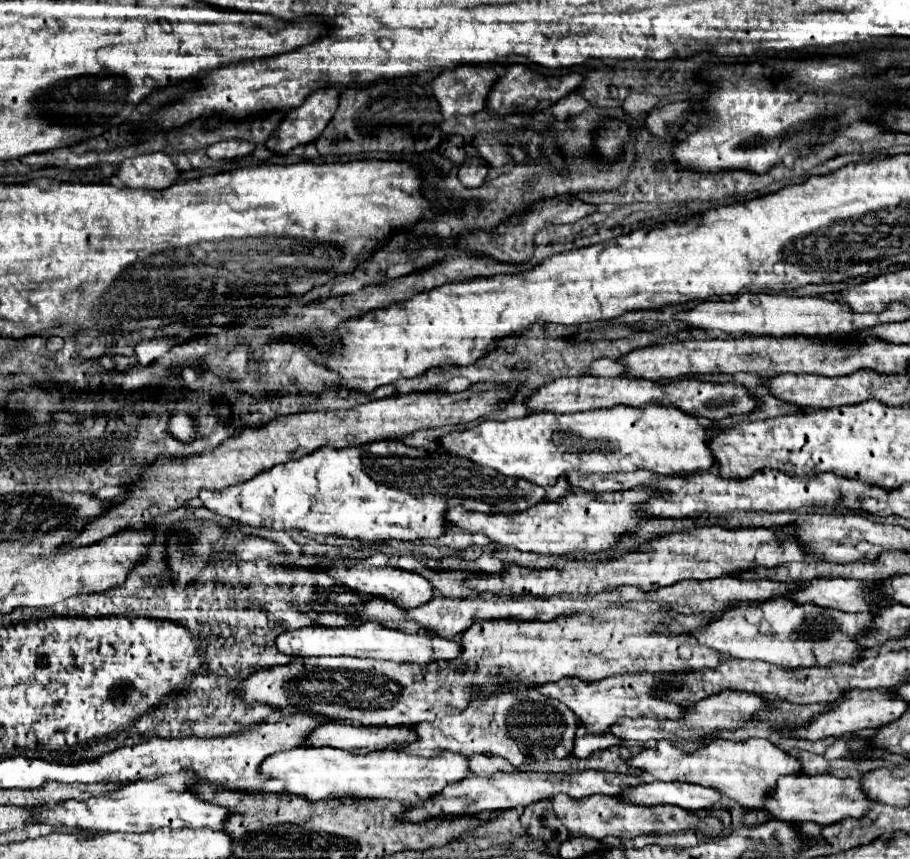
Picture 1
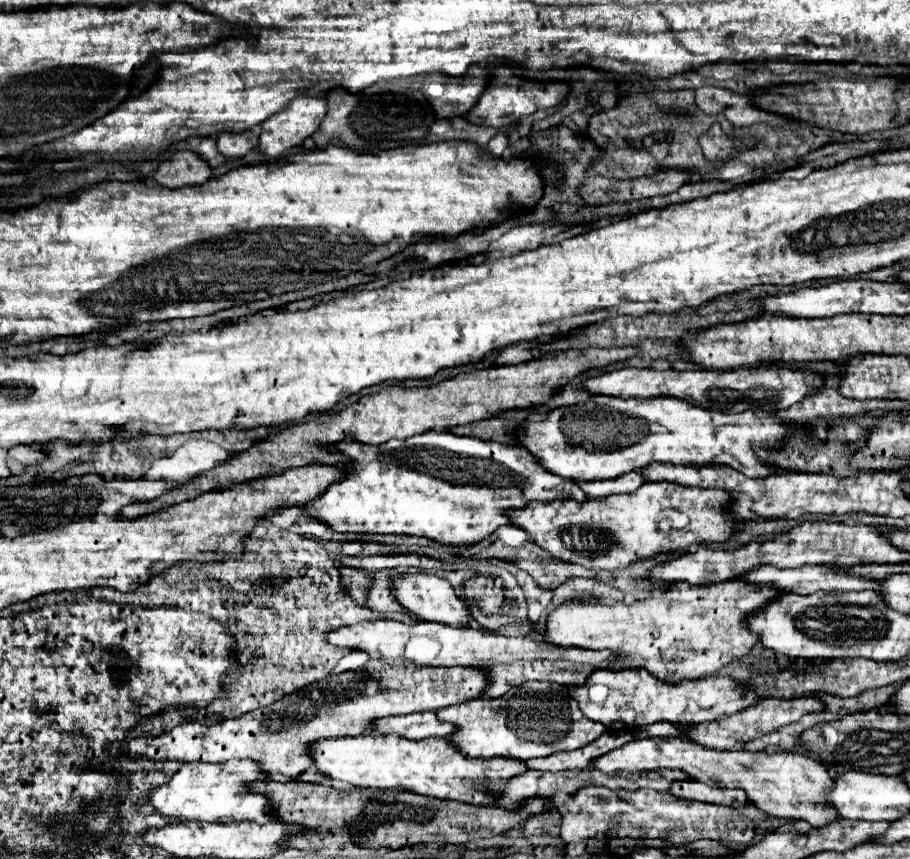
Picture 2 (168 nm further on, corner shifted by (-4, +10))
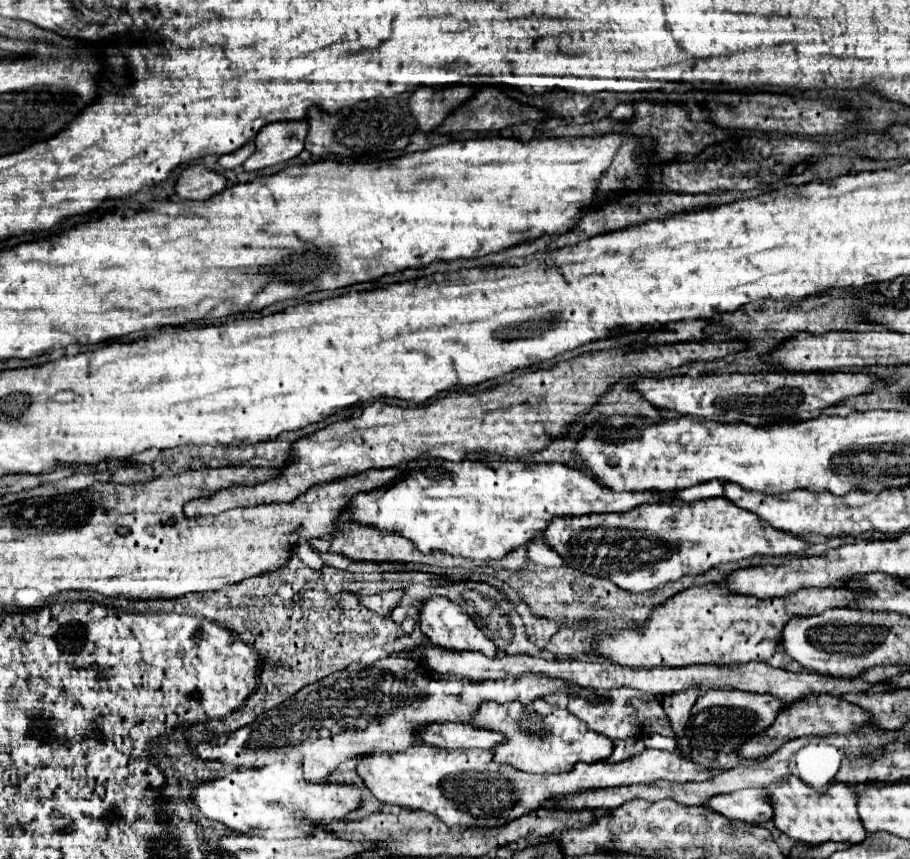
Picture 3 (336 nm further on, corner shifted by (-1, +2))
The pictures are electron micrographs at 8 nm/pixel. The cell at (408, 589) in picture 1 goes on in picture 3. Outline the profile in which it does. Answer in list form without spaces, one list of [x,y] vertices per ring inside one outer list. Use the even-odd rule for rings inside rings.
[[[430,597],[422,603],[420,609],[420,629],[422,633],[430,639],[430,643],[444,647],[444,649],[472,649],[472,651],[482,651],[488,657],[496,655],[496,645],[484,635],[482,629],[478,629],[478,625],[472,621],[472,617],[464,611],[464,607],[460,607],[458,603],[446,599],[446,597]]]

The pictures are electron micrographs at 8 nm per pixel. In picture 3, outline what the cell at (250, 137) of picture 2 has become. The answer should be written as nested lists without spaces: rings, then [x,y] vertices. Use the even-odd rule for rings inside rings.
[[[248,141],[248,145],[236,149],[236,153],[220,155],[220,157],[218,157],[218,165],[220,165],[222,169],[238,169],[252,153],[254,153],[254,141]]]

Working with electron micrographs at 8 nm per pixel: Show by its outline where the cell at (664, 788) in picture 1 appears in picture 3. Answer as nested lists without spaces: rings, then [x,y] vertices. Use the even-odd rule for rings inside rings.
[[[742,789],[736,793],[712,797],[712,801],[708,801],[708,805],[702,807],[722,813],[728,819],[738,819],[754,825],[772,819],[772,807],[768,803],[768,793],[764,789]]]

